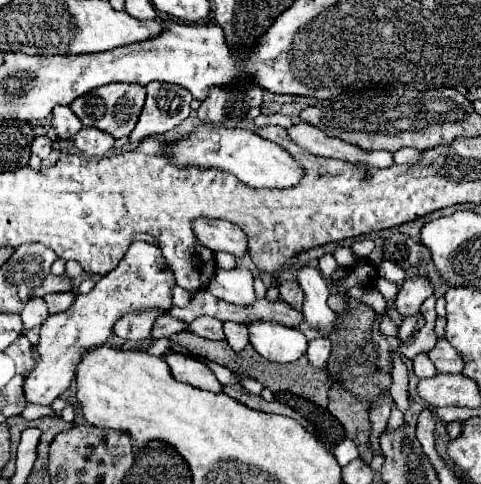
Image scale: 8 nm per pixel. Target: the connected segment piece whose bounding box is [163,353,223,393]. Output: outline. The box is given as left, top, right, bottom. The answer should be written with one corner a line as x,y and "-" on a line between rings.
167,353
167,355
163,355
163,359
167,361
175,379
189,383
193,387
205,389
205,391
223,393
223,385
217,381
213,371
205,363
191,359
187,355
181,355
181,353

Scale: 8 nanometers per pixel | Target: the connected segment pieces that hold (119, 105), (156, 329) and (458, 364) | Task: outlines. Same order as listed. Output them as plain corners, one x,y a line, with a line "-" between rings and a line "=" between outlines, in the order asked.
111,83
111,85
103,85
99,89
93,89
81,97
77,97
69,107
83,125
101,129
101,131
109,133
111,137
121,139
133,131
133,127
139,119
139,113
143,109
143,103
145,103
145,87
143,85
=
165,313
165,315
161,315
161,317
155,319
153,329
151,329
151,337
137,341
137,351
143,351
145,347
157,343
159,339
169,337
169,335
173,335
173,333
177,333
177,331
183,331
183,329
187,329
187,323
181,323
181,321
177,321
175,317
171,317
171,315
=
437,339
435,347
429,351
429,359
433,361
437,373
461,373
463,369
461,355
455,347
451,347
451,343
447,343
447,339

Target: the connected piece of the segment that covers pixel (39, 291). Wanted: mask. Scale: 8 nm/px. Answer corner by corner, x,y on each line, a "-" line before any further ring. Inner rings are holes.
47,275
45,281
43,281
43,285
33,291
33,297
43,297
43,295
53,293
53,291
71,291
71,279
67,275
65,277

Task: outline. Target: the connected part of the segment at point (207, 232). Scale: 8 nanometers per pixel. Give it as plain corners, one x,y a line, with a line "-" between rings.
197,219
193,221
193,231
211,251
225,251
235,257
243,257
247,253
247,235
229,221

